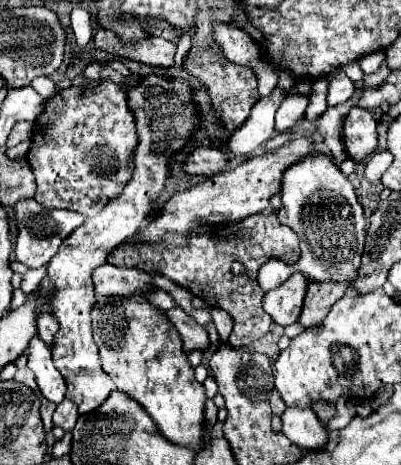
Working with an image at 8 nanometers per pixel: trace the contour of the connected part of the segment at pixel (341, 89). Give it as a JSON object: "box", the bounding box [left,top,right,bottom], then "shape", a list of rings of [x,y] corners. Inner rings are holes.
{"box":[326,71,354,105],"shape":[[[336,71],[336,75],[330,79],[330,87],[328,87],[328,97],[326,97],[328,105],[344,103],[352,95],[354,95],[354,83],[346,77],[344,71]]]}

